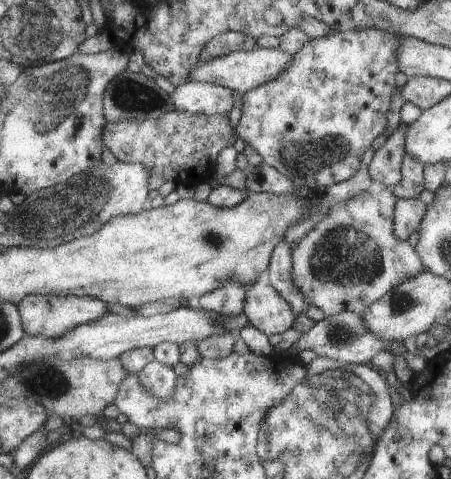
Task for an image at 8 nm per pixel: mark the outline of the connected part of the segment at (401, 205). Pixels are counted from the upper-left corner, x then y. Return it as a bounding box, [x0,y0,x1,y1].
[393,198,428,240]

